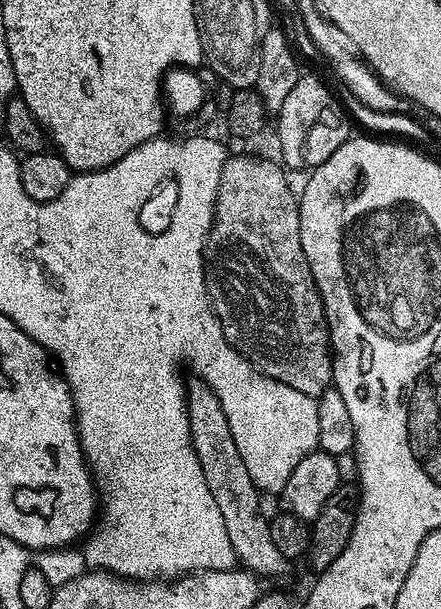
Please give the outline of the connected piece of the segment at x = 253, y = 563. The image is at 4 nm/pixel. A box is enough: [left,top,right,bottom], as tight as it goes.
[185,376,291,580]

